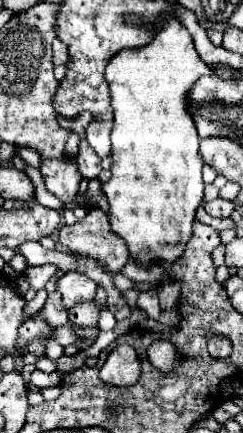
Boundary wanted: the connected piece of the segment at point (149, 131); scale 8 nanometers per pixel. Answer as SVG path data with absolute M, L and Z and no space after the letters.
M127 17L135 27L153 31L153 39L137 49L119 51L105 67L105 81L111 89L113 107L113 131L111 131L111 179L103 185L103 193L111 205L111 231L127 241L129 253L141 265L155 259L175 261L185 251L185 243L191 237L191 225L195 211L203 201L205 183L201 179L203 157L199 157L199 135L195 121L187 109L191 85L199 77L211 75L211 67L197 55L191 35L183 29L183 23L175 17L141 21L139 17Z

